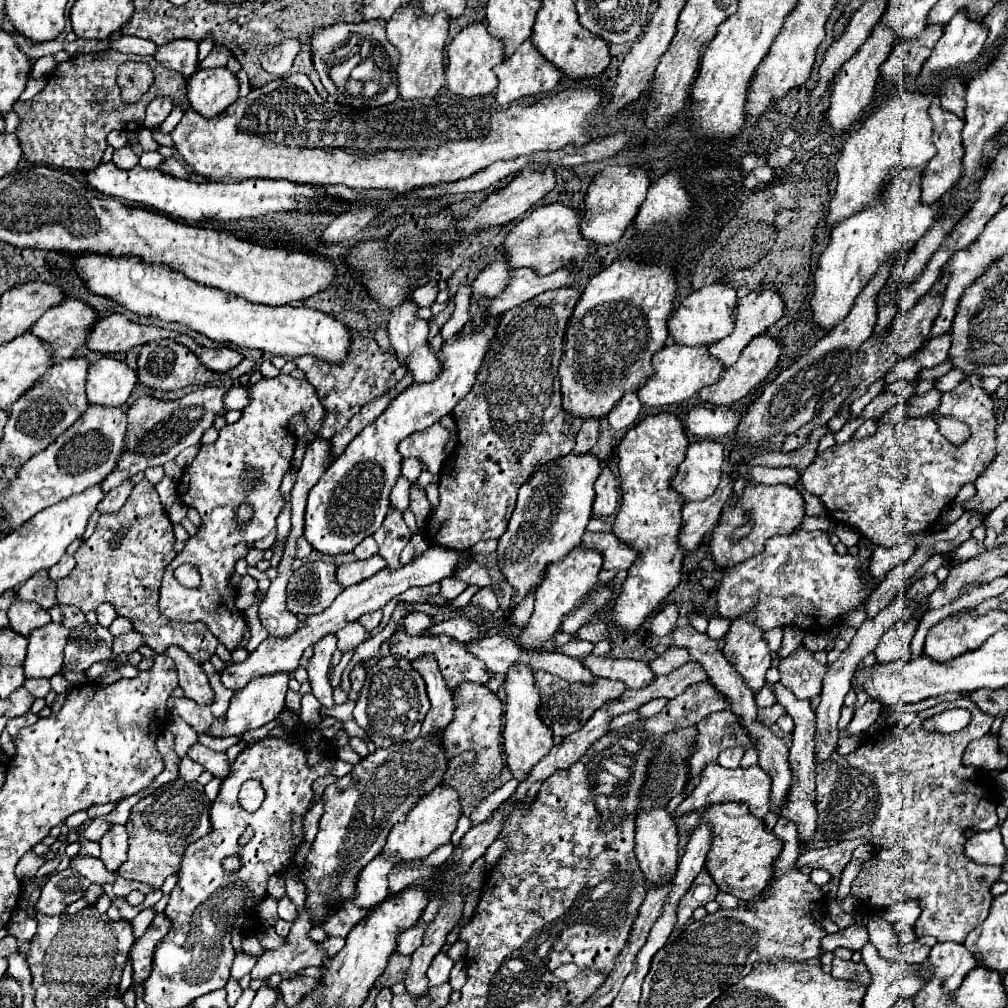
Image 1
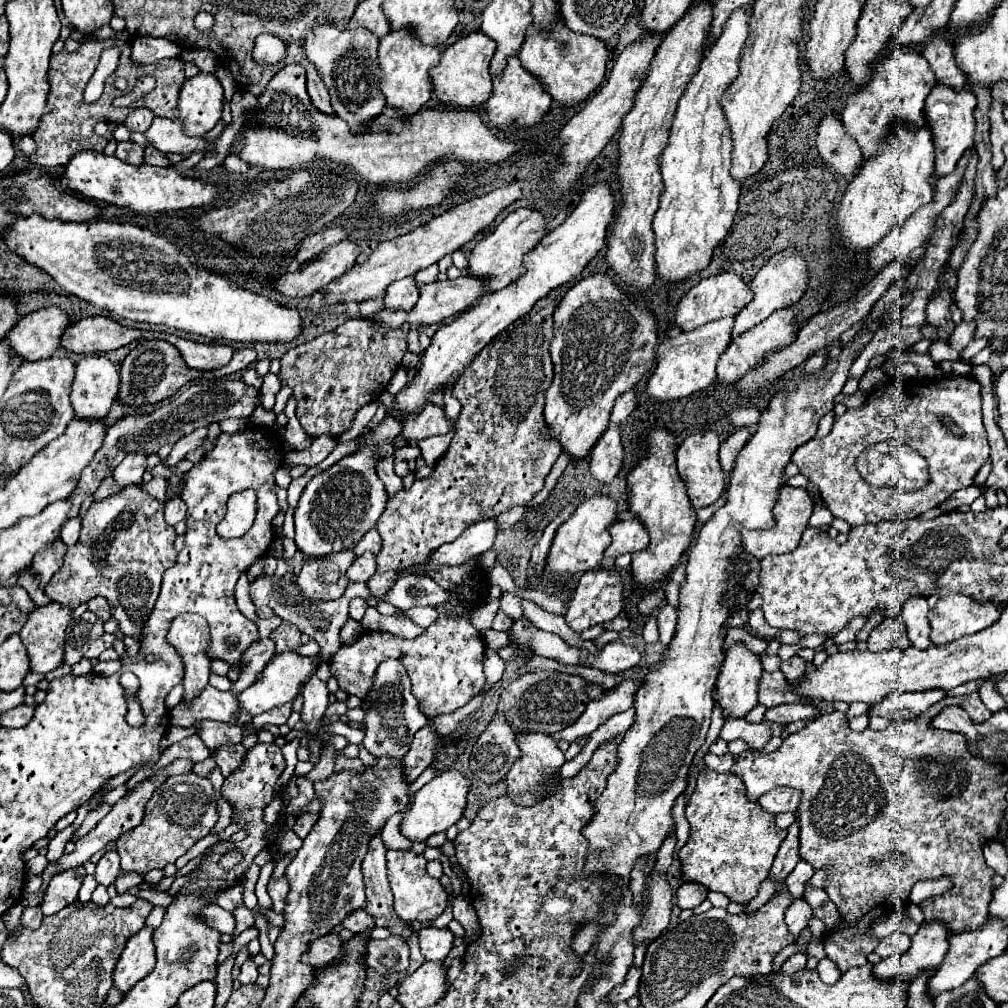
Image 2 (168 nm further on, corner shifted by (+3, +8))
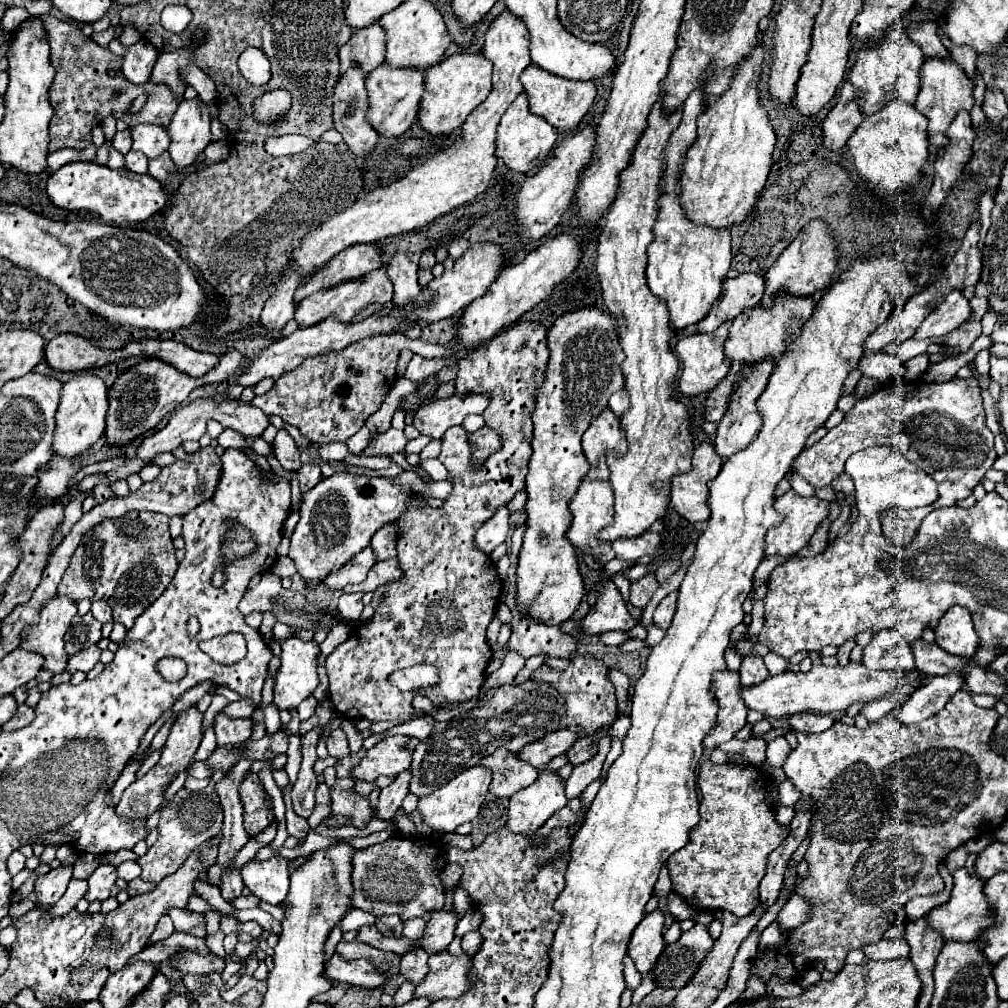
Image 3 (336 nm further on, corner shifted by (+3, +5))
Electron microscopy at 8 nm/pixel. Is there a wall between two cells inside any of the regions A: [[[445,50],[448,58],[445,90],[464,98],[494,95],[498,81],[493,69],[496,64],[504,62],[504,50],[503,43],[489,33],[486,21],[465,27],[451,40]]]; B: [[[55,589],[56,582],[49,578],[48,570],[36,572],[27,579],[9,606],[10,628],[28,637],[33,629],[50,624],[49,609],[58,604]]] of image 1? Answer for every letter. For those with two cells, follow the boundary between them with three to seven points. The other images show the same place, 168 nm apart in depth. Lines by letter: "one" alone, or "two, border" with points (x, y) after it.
A: one
B: two, border (16, 599), (34, 601), (48, 611)

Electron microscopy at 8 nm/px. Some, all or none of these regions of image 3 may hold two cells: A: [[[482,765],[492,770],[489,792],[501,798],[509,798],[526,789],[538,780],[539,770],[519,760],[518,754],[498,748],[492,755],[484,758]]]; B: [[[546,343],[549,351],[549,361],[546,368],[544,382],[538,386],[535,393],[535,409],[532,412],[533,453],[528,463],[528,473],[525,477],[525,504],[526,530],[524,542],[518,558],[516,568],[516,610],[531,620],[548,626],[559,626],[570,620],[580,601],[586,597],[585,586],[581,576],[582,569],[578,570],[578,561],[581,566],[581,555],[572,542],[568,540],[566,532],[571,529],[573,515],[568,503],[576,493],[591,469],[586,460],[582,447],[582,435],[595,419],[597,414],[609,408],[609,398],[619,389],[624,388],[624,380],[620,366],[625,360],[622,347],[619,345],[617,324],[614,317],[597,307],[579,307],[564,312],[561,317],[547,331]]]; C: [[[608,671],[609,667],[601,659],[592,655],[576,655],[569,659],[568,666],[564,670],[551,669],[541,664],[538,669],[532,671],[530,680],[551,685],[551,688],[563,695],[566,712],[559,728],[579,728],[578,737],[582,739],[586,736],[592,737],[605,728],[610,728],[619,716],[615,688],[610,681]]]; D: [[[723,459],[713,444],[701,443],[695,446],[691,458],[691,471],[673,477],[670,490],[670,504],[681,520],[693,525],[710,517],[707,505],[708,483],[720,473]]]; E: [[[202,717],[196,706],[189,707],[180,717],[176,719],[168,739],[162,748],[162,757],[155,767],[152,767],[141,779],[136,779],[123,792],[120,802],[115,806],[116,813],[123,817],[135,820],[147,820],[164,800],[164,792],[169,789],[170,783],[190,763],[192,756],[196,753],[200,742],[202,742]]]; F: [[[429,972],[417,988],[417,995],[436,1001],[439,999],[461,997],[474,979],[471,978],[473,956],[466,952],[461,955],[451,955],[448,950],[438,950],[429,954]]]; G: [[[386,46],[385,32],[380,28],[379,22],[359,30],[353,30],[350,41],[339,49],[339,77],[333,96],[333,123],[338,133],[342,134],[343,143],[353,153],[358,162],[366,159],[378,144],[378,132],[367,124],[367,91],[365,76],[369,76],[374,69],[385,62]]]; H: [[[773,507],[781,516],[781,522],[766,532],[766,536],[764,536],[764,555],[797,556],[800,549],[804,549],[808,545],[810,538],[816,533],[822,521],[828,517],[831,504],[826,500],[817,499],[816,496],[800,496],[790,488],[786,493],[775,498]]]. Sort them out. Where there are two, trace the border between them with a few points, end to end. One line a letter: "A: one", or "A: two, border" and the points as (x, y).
A: one
B: one
C: one
D: one
E: one
F: one
G: two, border (341, 75), (352, 66), (355, 66), (364, 76)
H: one

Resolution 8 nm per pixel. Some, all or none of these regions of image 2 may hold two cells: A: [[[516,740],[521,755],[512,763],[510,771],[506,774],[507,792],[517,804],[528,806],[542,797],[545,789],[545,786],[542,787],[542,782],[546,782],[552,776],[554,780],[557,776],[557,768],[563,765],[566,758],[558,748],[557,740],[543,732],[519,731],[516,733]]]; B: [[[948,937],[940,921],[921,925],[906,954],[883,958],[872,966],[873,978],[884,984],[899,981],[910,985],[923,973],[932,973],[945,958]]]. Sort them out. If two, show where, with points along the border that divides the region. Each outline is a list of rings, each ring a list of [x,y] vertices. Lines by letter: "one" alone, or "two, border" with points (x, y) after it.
A: one
B: one

